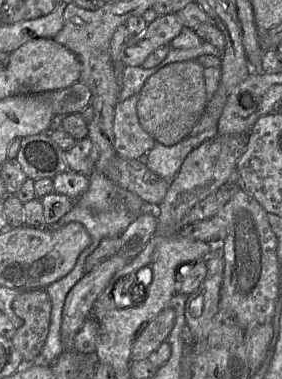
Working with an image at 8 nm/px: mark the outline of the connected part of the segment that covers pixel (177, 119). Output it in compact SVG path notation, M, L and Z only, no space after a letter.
M196 60L168 64L146 80L137 97L136 110L141 127L155 142L175 145L190 136L209 102L204 67Z

